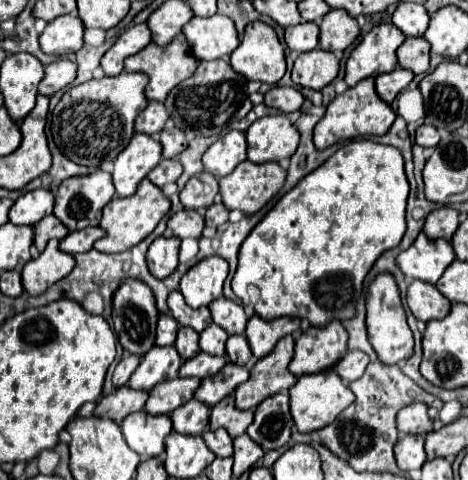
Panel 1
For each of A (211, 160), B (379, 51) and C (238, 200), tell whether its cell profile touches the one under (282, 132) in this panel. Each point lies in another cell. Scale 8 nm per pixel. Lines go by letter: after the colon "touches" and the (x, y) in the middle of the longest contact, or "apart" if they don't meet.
A: touches (247, 146)
B: apart
C: touches (262, 162)

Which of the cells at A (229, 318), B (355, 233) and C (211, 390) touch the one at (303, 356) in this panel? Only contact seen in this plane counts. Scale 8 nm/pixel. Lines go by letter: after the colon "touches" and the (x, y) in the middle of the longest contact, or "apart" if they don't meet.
A: apart
B: touches (327, 324)
C: apart

